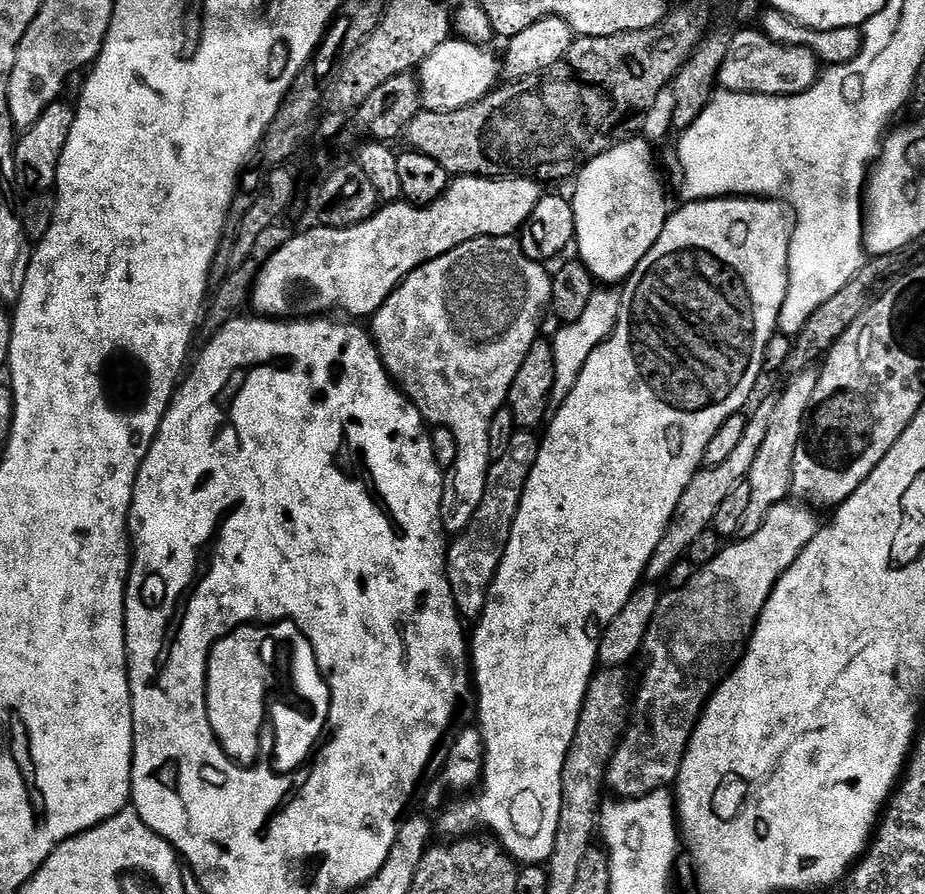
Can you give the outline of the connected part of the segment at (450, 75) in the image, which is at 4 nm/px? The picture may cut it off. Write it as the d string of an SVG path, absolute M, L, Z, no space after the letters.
M449 38L430 54L420 64L418 69L418 79L420 81L420 102L427 111L430 112L449 112L450 110L462 110L462 106L470 106L478 102L481 98L488 95L497 87L498 81L502 76L502 60L499 55L491 52L492 48L483 44L471 44L469 41L459 38Z

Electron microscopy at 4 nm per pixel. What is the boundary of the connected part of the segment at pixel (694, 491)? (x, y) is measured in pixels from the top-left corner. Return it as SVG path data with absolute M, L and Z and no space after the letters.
M770 398L764 400L756 408L756 413L748 416L746 434L742 434L738 446L725 458L718 462L718 466L704 466L696 473L696 477L686 486L682 498L678 498L678 506L672 515L672 521L666 526L666 534L662 534L662 542L658 542L658 550L650 554L650 562L644 571L645 577L652 582L660 582L667 577L669 570L685 559L688 555L688 548L698 539L698 534L709 531L714 522L714 514L718 506L734 490L734 486L745 483L750 474L750 466L754 466L754 458L758 458L758 449L766 438L766 430L770 428L770 414L774 414L776 400Z

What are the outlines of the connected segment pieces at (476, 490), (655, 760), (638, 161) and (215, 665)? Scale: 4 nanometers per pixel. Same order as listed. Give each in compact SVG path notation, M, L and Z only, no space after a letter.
M515 235L479 236L470 242L462 242L462 246L426 262L421 268L416 268L393 290L390 298L386 298L386 302L376 311L376 315L371 317L372 340L380 351L380 357L388 375L392 377L400 391L415 404L425 422L438 428L450 429L454 434L454 442L458 442L458 458L454 458L454 466L447 469L444 501L440 507L440 521L445 533L464 532L470 526L478 506L482 506L482 494L486 494L488 470L494 463L490 454L490 422L494 422L494 414L498 414L498 410L507 405L510 386L514 386L514 378L518 378L518 369L522 367L522 361L526 359L530 346L534 346L534 342L541 335L540 319L543 318L544 312L546 316L552 302L552 276L544 268L547 267L541 261L526 258L520 241Z
M785 502L782 504L778 504L774 506L768 514L766 514L764 521L760 526L758 526L758 530L754 530L754 534L750 534L749 536L745 536L743 538L737 539L735 542L737 544L732 544L729 546L721 547L721 550L719 554L716 555L715 558L712 559L711 562L709 562L706 565L697 567L697 570L695 574L690 578L690 582L686 582L686 586L682 586L681 588L674 588L668 591L665 591L663 595L661 595L660 601L658 602L658 610L654 610L654 618L650 622L650 626L646 630L646 638L644 639L644 647L642 649L642 656L644 660L644 673L640 676L640 685L635 685L634 688L634 699L631 701L630 704L630 715L628 718L628 726L624 730L624 735L620 738L620 743L616 746L616 753L612 755L612 760L610 763L608 763L608 770L606 773L606 784L607 787L610 789L613 788L614 791L616 791L615 795L620 798L635 798L638 796L647 796L648 793L654 792L656 788L662 788L668 785L671 785L673 781L675 781L677 774L680 773L680 767L682 766L682 758L686 754L686 750L688 749L688 743L690 742L690 738L692 737L692 731L695 730L697 722L700 720L701 714L704 713L704 705L707 704L708 699L711 698L713 690L717 688L718 685L720 685L721 680L724 679L725 676L728 675L729 672L732 671L734 665L737 663L738 657L741 655L742 652L742 645L747 641L748 637L752 635L752 632L756 628L756 623L758 622L758 618L762 614L762 610L766 606L766 602L770 598L770 594L774 590L774 586L778 581L782 578L782 574L786 574L786 570L790 567L790 565L793 564L796 559L800 557L802 554L802 550L806 550L806 546L809 544L809 542L816 537L817 531L818 531L818 523L816 524L816 516L814 513L811 512L813 509L809 507L807 503L804 502Z
M636 139L615 144L585 164L574 180L576 193L570 196L576 223L574 248L580 251L579 263L585 264L593 280L604 286L619 285L632 275L638 262L658 242L658 234L662 234L670 215L664 184L652 157L653 145L647 139Z
M244 625L223 636L208 656L208 712L220 739L233 755L240 756L240 760L252 760L252 752L258 752L260 741L256 739L256 724L260 724L260 704L270 700L264 692L265 676L264 668L260 668L260 656L254 654L254 648L260 648L260 638L263 637L264 632L259 632L255 625Z

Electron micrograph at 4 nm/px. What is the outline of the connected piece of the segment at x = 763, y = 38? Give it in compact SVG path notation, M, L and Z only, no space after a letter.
M763 31L740 32L730 39L726 62L722 62L718 84L726 92L745 92L759 96L796 96L814 86L820 78L822 65L810 50L802 46L779 44Z

